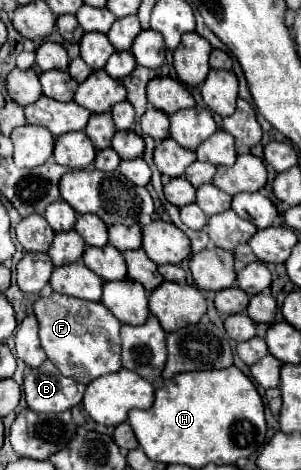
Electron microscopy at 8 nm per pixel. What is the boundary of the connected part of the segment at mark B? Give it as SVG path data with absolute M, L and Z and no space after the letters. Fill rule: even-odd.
M44 361L24 377L24 397L36 413L60 413L82 401L86 385L62 375L52 361Z

